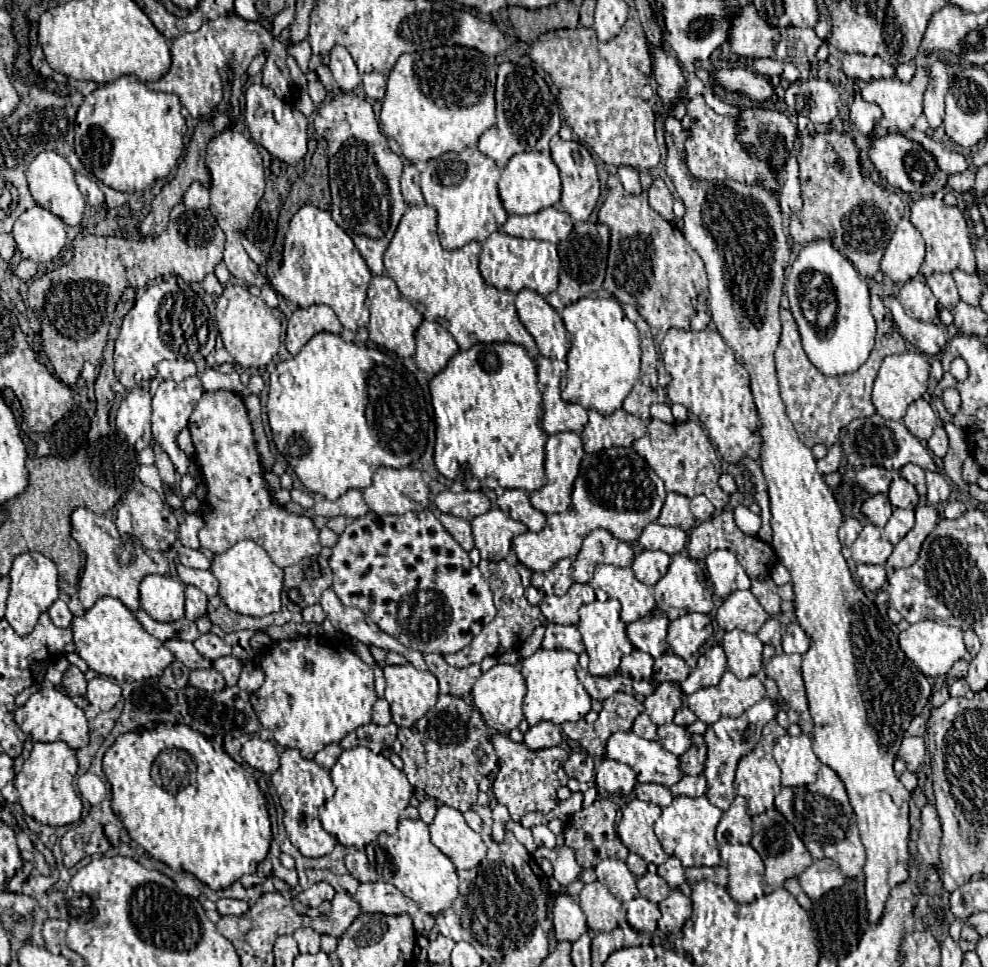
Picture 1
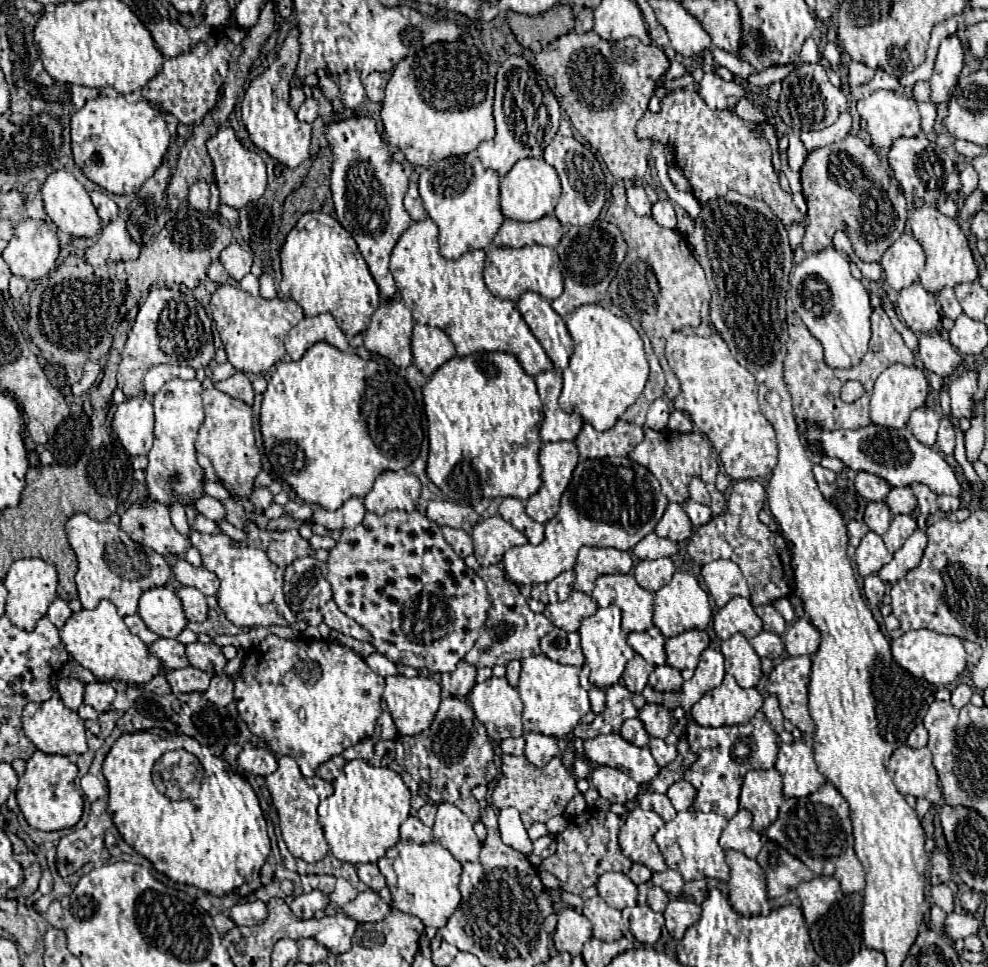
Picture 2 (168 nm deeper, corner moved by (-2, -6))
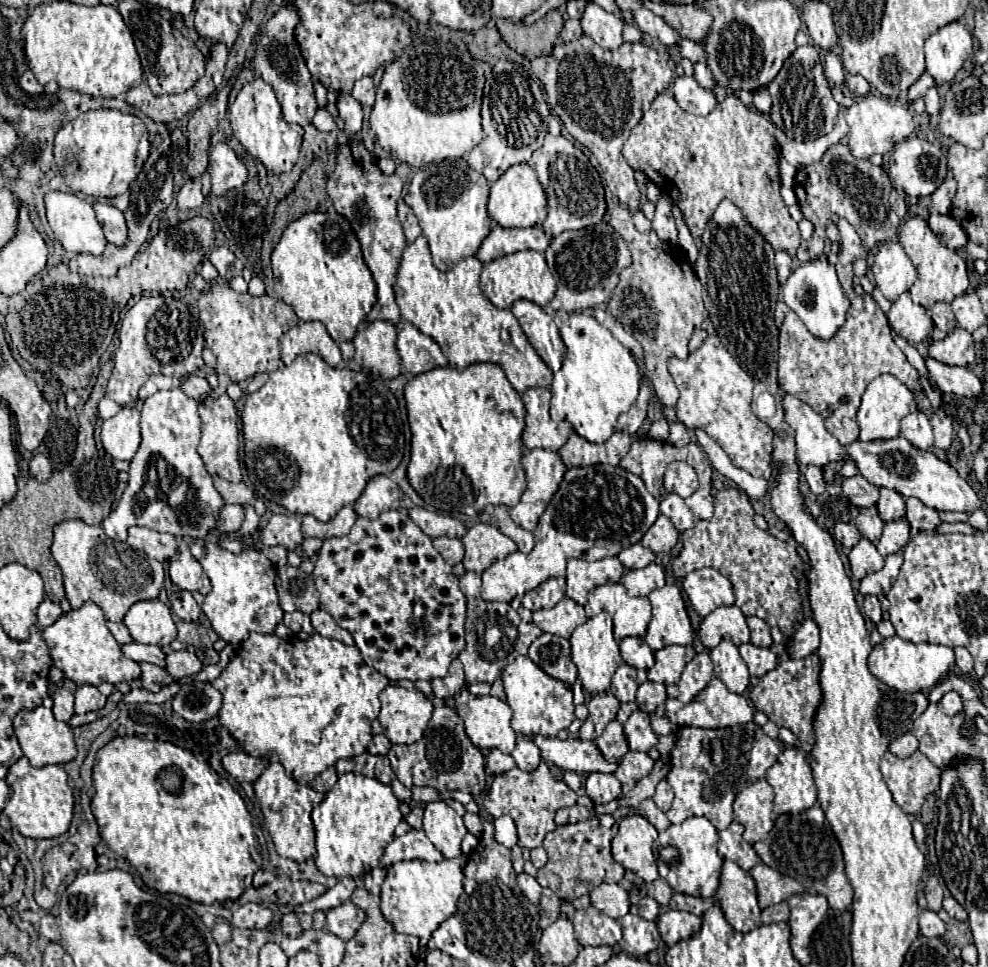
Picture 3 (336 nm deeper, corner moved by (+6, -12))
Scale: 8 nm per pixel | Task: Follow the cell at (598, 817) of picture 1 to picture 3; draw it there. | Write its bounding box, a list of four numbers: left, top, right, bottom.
[538,819,625,901]

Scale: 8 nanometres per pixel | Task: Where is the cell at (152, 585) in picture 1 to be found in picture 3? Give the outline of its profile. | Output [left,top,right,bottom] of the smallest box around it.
[124,599,176,649]

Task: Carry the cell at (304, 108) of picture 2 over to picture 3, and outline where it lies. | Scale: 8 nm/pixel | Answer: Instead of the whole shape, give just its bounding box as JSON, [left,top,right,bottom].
[252,3,318,125]

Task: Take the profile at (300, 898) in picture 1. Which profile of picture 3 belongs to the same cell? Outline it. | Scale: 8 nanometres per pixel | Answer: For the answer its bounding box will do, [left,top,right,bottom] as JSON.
[280,913,302,937]

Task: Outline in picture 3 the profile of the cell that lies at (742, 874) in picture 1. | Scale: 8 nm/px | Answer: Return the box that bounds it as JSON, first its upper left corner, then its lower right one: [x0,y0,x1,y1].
[716,861,760,933]

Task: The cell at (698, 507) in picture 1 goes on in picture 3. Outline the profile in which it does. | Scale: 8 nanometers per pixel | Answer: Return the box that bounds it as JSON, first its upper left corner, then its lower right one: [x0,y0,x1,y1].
[660,493,696,533]

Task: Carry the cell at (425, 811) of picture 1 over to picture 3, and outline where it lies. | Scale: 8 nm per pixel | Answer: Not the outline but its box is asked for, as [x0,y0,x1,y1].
[404,805,424,829]

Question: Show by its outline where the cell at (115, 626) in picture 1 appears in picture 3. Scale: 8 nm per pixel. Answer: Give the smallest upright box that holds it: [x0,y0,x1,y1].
[42,601,140,685]

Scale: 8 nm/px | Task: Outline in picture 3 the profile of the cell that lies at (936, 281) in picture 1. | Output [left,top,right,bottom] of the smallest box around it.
[930,303,956,333]

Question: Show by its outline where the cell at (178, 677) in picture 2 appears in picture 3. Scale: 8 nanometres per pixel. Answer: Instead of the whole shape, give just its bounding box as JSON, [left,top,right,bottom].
[140,663,174,693]

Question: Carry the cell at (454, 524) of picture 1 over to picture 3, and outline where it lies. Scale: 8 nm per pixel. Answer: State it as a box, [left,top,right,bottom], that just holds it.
[434,537,464,565]

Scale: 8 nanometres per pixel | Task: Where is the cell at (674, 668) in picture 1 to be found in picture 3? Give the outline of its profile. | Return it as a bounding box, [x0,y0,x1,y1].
[636,681,666,715]

